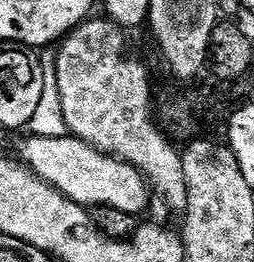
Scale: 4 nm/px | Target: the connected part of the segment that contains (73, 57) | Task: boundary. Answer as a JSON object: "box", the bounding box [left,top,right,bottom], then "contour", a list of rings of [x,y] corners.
{"box":[54,16,185,207],"contour":[[[94,16],[61,39],[54,63],[56,82],[60,88],[60,108],[64,108],[64,124],[67,131],[84,144],[96,148],[101,154],[109,154],[111,158],[118,158],[129,166],[136,167],[143,178],[148,180],[149,189],[155,195],[163,194],[168,205],[185,207],[184,171],[179,147],[160,131],[155,122],[152,85],[146,79],[145,68],[136,59],[130,58],[126,51],[125,37],[127,35],[122,27],[105,17]]]}

